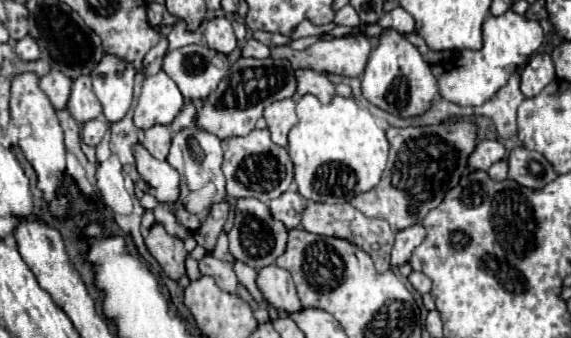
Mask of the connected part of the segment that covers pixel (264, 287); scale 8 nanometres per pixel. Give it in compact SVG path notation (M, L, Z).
M277 265L259 269L257 287L259 287L263 299L279 313L297 313L299 309L303 309L289 271L281 269Z

